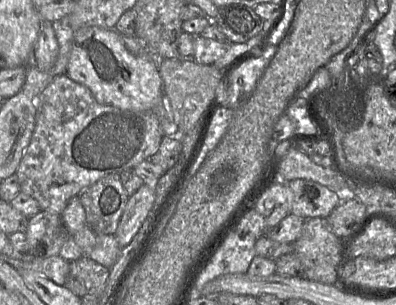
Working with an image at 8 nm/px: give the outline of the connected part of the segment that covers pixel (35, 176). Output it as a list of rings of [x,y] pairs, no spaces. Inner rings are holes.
[[[66,74],[57,76],[44,88],[44,90],[36,98],[36,108],[35,126],[31,141],[24,152],[16,174],[20,184],[20,191],[37,200],[40,205],[40,210],[51,213],[61,214],[71,198],[79,196],[83,190],[103,176],[109,173],[120,174],[123,170],[132,169],[135,165],[141,163],[142,161],[149,160],[151,156],[156,153],[162,139],[165,136],[162,129],[162,119],[157,113],[133,113],[113,106],[102,105],[96,101],[91,91],[86,86],[73,81]]]

